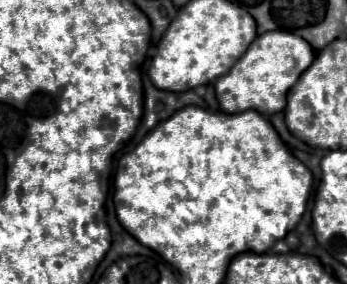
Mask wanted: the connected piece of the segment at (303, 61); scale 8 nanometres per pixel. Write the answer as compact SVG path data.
M263 33L249 45L245 55L233 65L233 69L217 79L217 101L225 113L241 113L247 109L255 109L265 117L279 113L287 105L287 91L299 79L303 69L311 65L313 59L315 53L305 39L293 33Z

